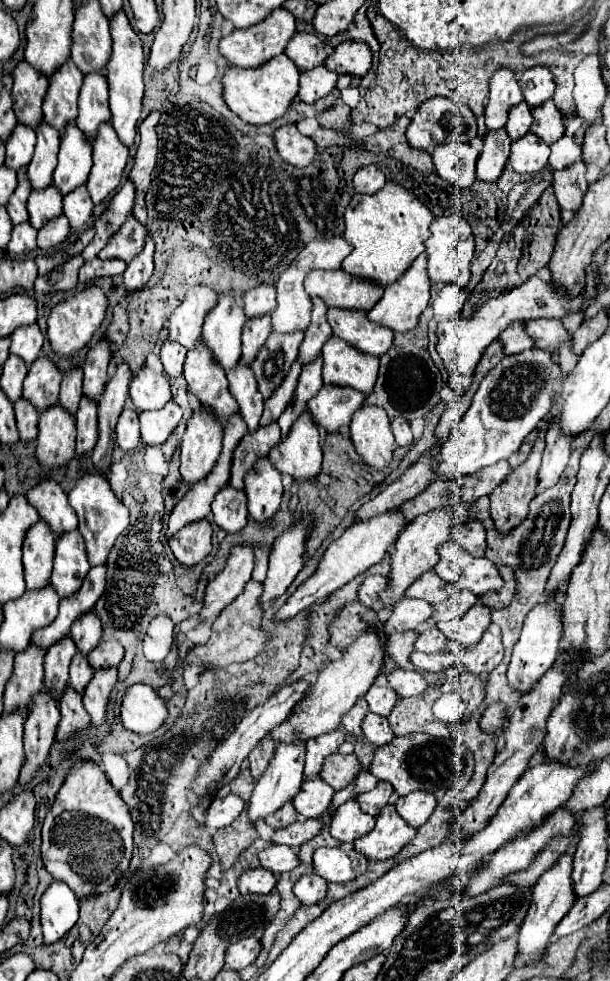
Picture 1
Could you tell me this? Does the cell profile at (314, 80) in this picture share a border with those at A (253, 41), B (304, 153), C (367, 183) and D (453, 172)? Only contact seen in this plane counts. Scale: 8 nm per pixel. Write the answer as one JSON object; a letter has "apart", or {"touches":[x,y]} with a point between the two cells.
{"A":"apart","B":"apart","C":"apart","D":"apart"}

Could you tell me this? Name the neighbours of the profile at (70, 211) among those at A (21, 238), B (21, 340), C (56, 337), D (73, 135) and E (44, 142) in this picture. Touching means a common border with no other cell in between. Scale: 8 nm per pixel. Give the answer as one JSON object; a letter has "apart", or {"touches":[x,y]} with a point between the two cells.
{"A":"apart","B":"apart","C":"apart","D":{"touches":[74,190]},"E":"apart"}

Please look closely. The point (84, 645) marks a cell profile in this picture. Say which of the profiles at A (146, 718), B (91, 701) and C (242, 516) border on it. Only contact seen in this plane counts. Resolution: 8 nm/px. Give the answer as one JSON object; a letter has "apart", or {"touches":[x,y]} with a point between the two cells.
{"A":"apart","B":"apart","C":"apart"}

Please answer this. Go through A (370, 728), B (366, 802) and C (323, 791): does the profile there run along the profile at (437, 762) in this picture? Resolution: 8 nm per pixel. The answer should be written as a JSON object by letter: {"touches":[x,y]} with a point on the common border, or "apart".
{"A":{"touches":[386,744]},"B":{"touches":[390,785]},"C":"apart"}

